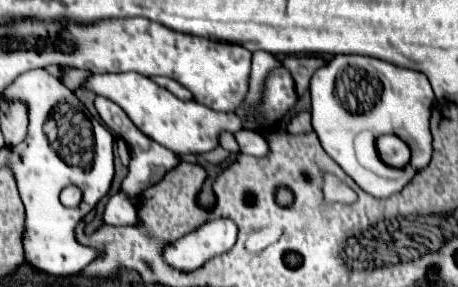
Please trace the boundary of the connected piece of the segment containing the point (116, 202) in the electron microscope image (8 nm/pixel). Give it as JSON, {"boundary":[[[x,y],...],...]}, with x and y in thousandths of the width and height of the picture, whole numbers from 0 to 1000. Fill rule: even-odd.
{"boundary":[[[258,669],[231,711],[227,774],[231,780],[288,780],[288,746],[297,749],[297,774],[301,774],[299,721],[284,704],[284,690],[271,669]]]}

